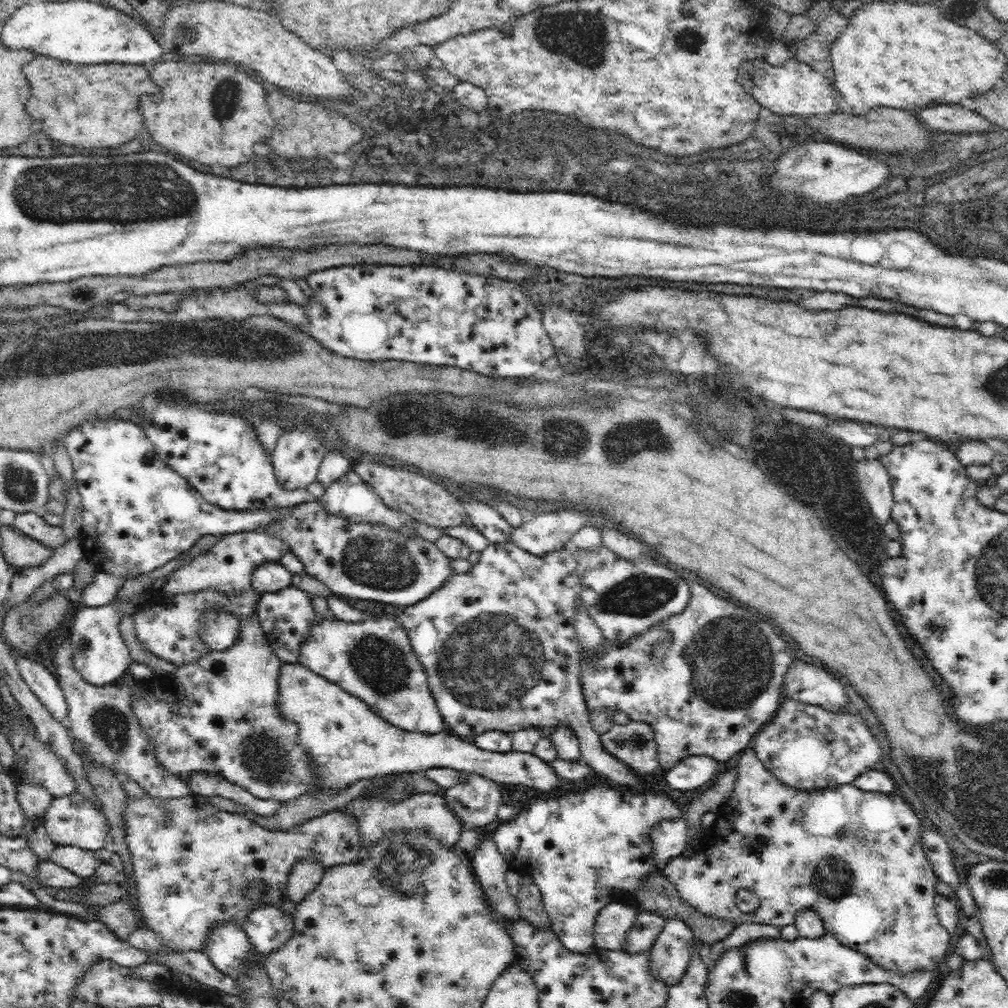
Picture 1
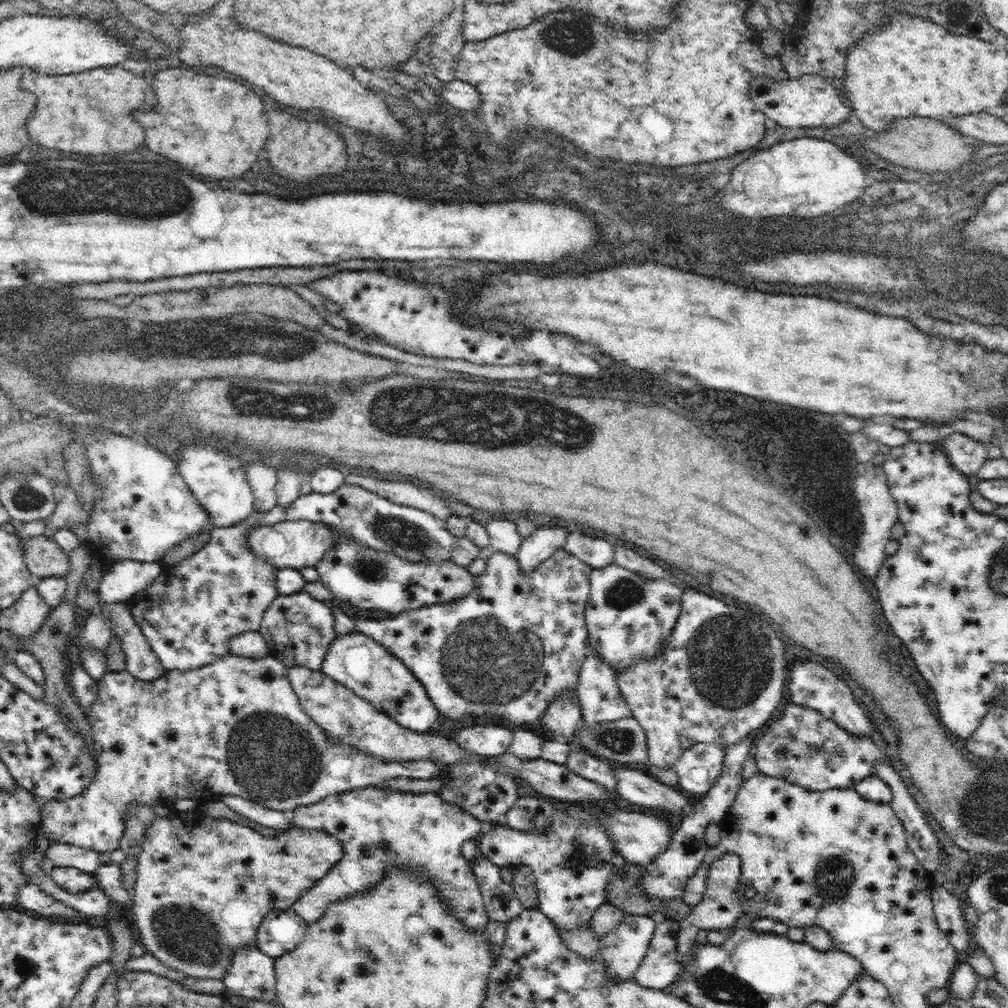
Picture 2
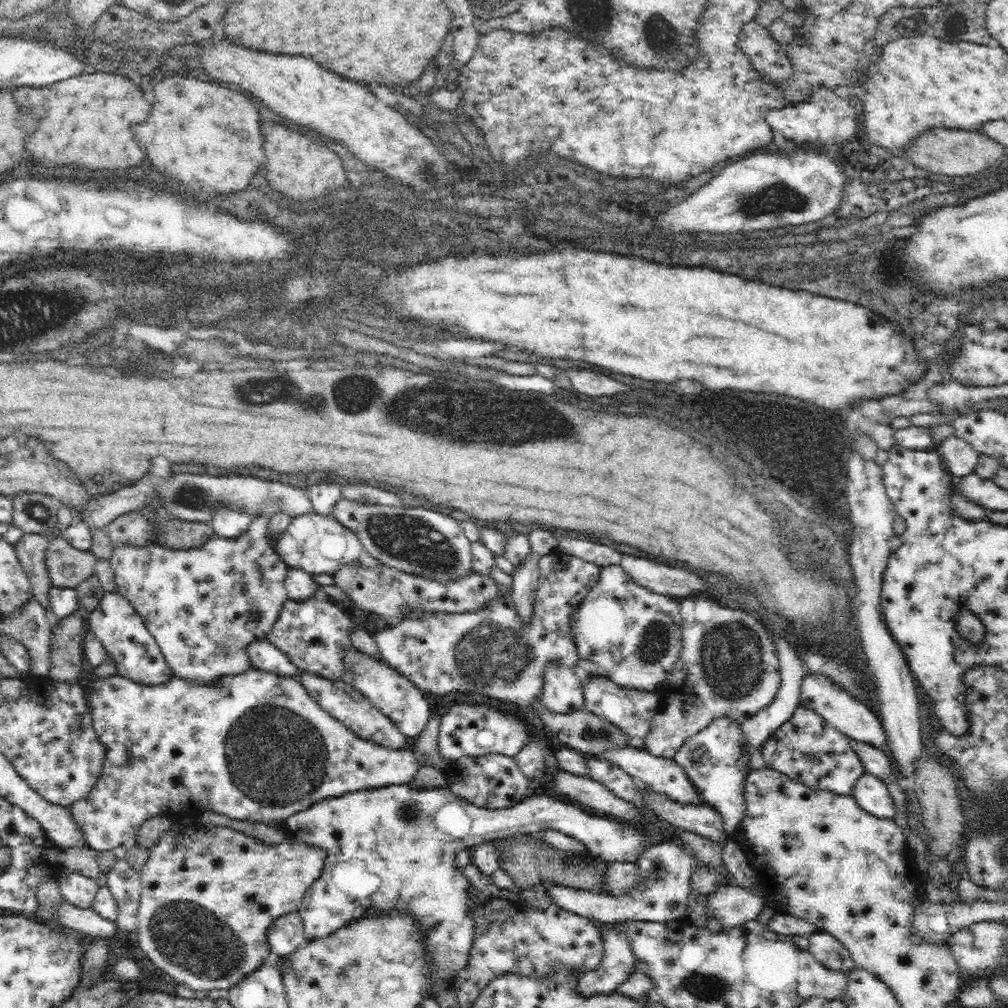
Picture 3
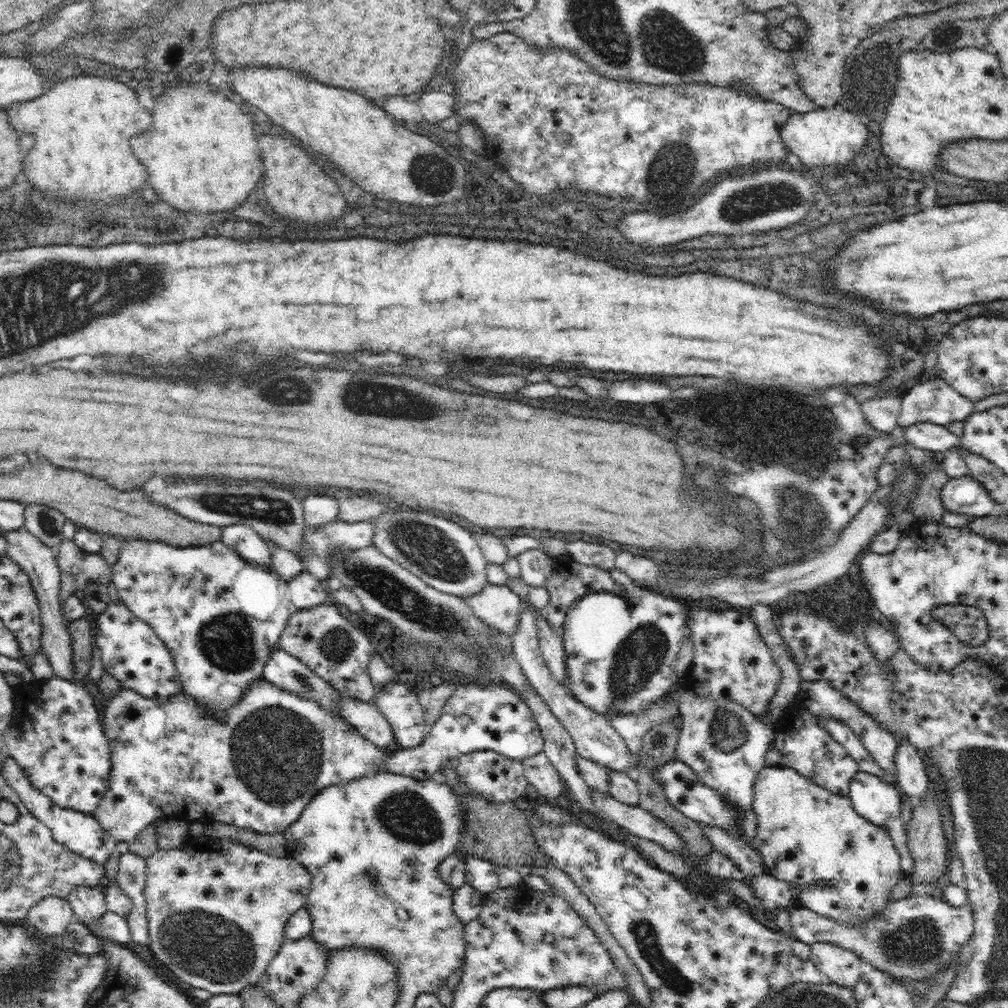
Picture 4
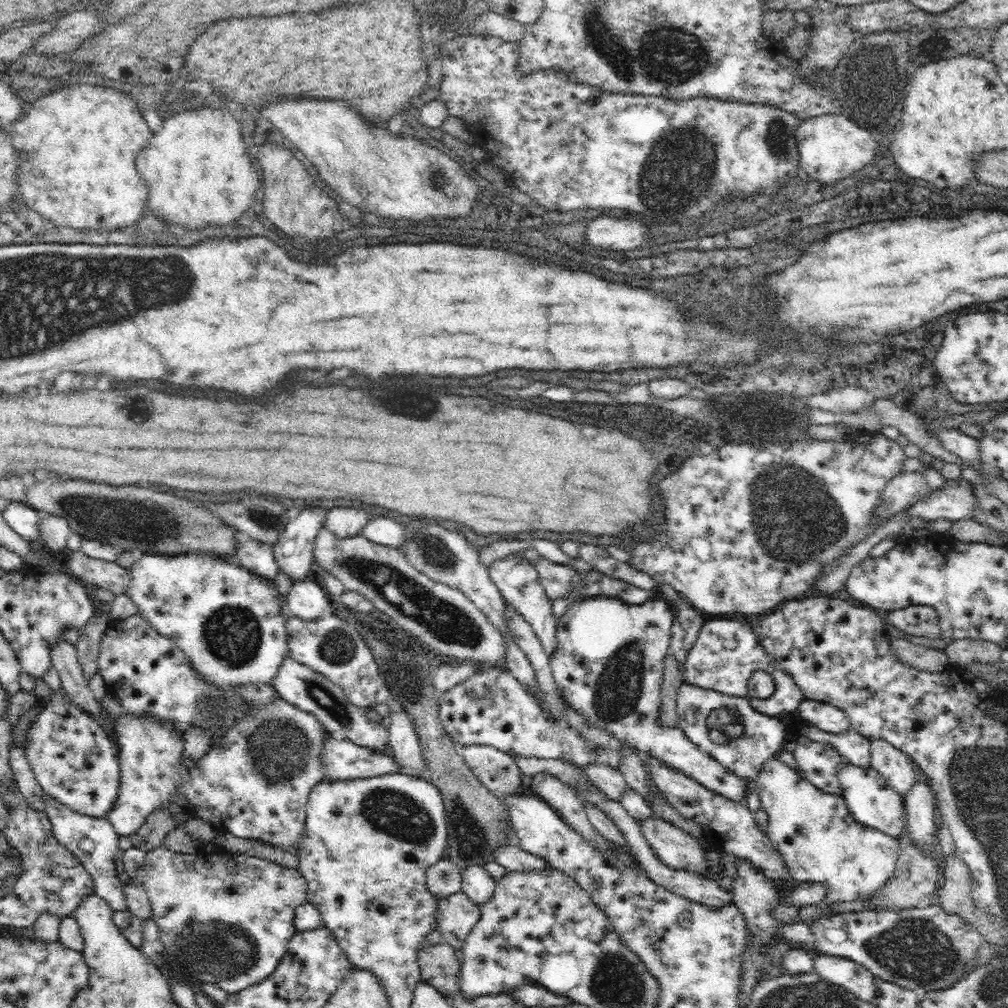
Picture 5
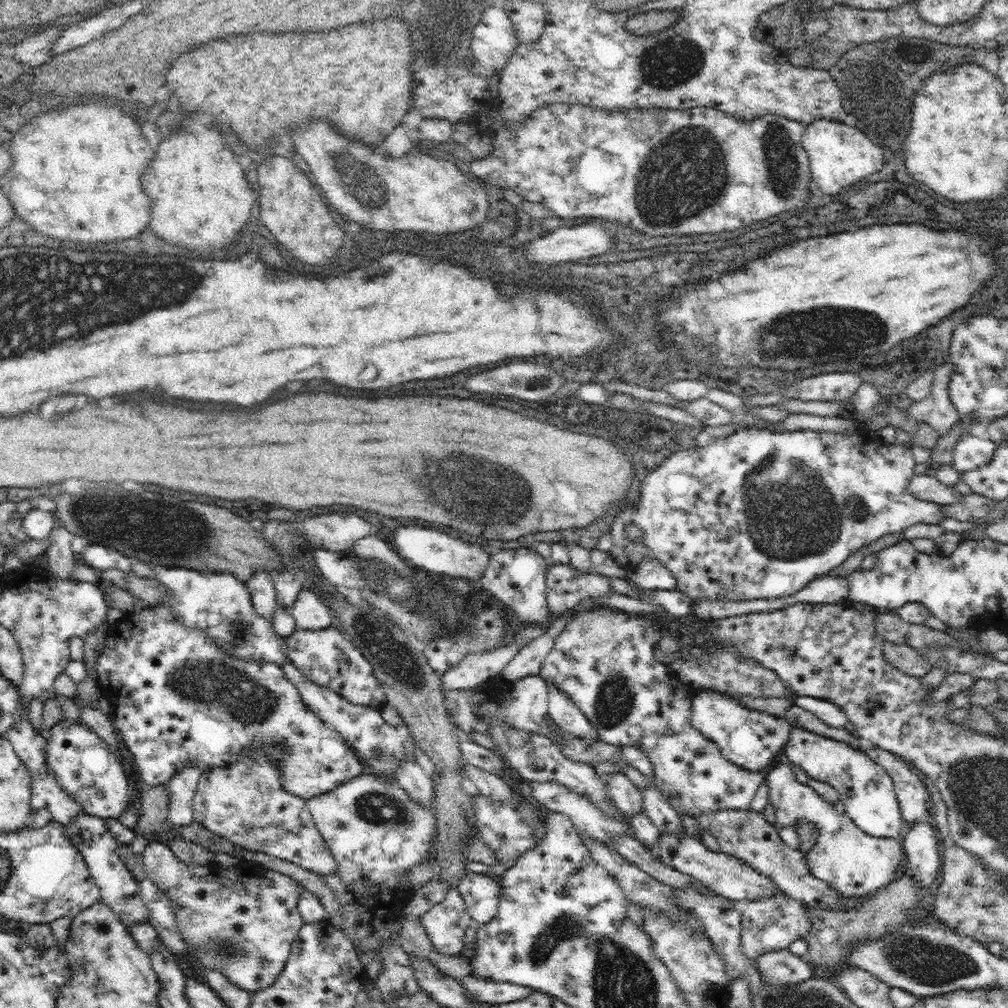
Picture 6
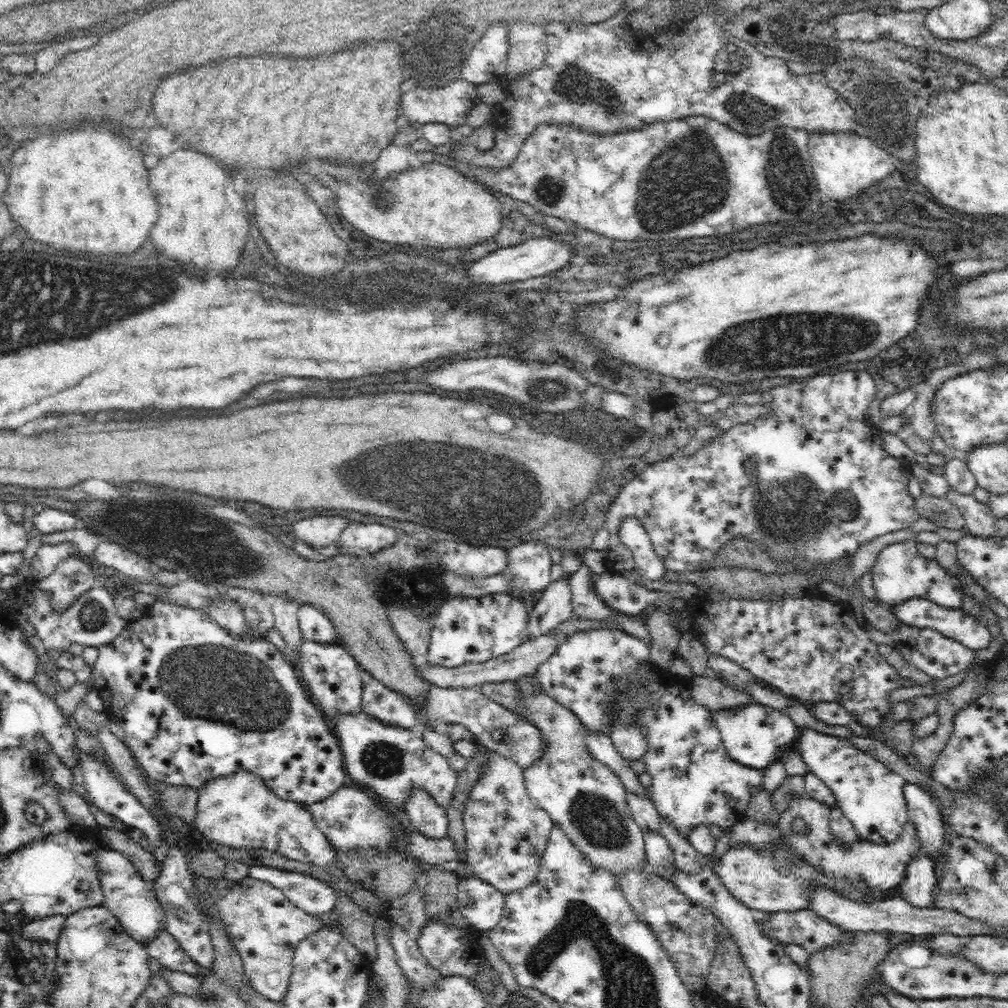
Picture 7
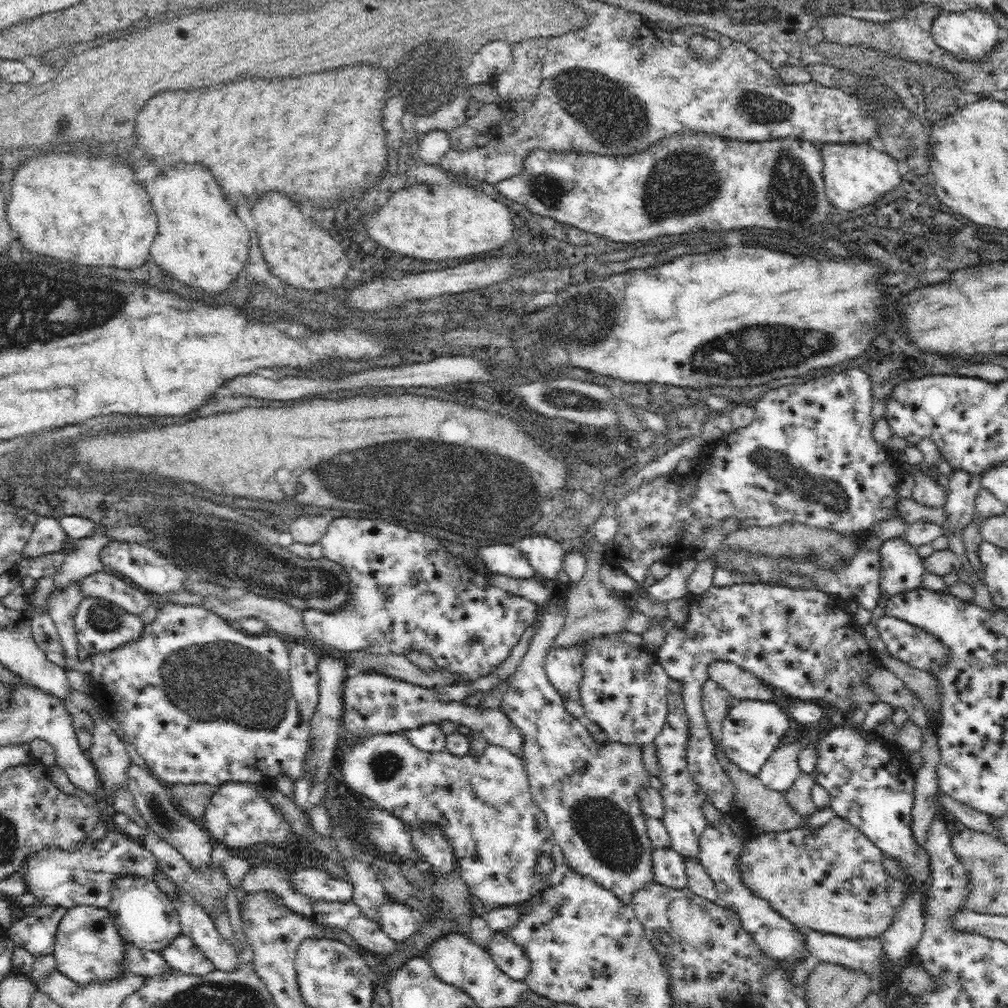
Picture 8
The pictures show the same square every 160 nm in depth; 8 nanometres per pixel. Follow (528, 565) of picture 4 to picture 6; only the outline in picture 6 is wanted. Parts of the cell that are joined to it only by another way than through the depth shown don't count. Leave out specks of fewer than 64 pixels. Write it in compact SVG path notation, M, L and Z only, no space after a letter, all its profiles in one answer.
M570 563L568 564L553 564L548 567L546 571L546 603L548 603L548 616L551 618L562 616L562 614L566 614L566 612L572 610L574 606L576 606L580 600L583 598L592 598L604 596L608 593L614 593L610 591L610 576L604 576L600 573L582 573L582 571L576 570Z

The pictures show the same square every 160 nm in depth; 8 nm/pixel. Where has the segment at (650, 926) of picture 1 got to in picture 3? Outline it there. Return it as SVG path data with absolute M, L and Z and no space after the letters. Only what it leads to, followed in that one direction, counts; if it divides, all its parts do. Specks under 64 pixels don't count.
M622 923L604 925L601 934L604 954L598 968L583 972L576 984L576 991L584 997L610 994L635 971L631 941Z

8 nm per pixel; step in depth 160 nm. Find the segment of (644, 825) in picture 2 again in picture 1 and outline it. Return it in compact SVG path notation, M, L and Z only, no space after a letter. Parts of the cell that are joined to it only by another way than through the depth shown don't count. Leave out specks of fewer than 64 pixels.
M685 818L660 822L651 831L651 848L657 869L663 870L670 859L682 855L687 848L689 827Z

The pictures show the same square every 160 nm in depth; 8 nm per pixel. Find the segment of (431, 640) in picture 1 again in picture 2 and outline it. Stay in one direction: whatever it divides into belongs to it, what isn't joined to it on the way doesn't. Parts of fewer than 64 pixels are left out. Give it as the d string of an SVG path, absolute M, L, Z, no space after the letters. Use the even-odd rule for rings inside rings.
M558 549L556 552L539 564L533 571L522 573L520 563L516 559L516 555L508 555L500 551L493 551L486 560L486 571L482 575L473 578L473 589L470 594L460 597L458 600L445 603L436 603L421 609L408 609L402 614L396 614L390 620L375 620L365 618L355 618L356 629L364 635L373 638L376 642L382 643L390 653L398 657L407 669L418 678L418 681L424 685L430 700L434 706L444 716L460 722L463 726L470 726L478 720L490 718L490 720L500 720L501 724L532 724L536 719L542 719L546 708L550 706L550 702L556 696L569 696L575 702L579 702L576 694L576 686L578 686L578 676L581 671L582 663L589 651L587 644L587 625L584 620L584 608L590 594L590 573L593 567L582 562L578 557L570 554L566 549ZM613 765L617 783L615 790L631 804L646 808L674 810L674 813L686 818L694 814L694 800L686 800L680 789L660 783L640 767Z

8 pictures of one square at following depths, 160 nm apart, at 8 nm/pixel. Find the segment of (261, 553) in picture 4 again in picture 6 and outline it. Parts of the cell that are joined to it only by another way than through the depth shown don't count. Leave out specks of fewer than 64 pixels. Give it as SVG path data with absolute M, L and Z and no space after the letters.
M268 571L253 572L252 576L245 582L250 599L254 605L254 613L262 617L273 618L276 606L276 587L274 587L273 575Z

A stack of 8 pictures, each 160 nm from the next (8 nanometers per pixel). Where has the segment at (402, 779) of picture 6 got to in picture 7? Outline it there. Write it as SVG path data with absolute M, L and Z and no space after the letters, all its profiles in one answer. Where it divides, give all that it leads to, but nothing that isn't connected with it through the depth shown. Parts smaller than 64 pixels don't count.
M422 787L410 791L405 811L418 833L433 840L448 837L447 810L439 806Z

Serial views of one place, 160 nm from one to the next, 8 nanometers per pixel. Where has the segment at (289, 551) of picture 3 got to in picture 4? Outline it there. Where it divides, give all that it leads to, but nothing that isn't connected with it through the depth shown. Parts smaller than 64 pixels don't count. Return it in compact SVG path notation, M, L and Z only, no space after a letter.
M376 518L347 523L334 519L328 524L303 530L303 545L298 555L303 570L322 580L330 574L330 556L336 550L358 550L372 545Z

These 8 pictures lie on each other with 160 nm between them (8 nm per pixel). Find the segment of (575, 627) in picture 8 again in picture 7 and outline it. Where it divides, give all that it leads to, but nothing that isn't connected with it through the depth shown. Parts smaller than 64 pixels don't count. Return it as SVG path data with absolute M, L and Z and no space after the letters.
M557 634L540 635L534 638L527 638L508 654L503 654L486 662L466 663L456 668L432 666L428 663L424 666L416 666L416 669L420 671L420 675L426 681L440 688L472 688L486 683L516 681L520 676L535 674L537 668L557 649L559 640L566 640L566 638L568 636L557 636Z

